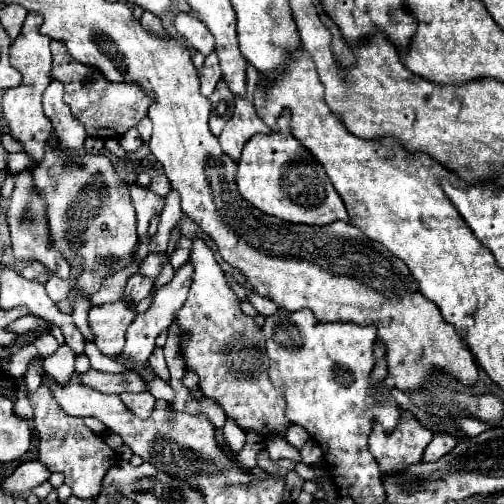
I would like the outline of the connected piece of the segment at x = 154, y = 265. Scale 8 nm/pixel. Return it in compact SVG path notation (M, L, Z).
M149 253L145 259L143 259L143 263L139 265L139 275L143 275L143 277L149 277L151 281L155 281L159 275L161 275L161 271L163 271L163 267L165 267L165 263L169 261L169 255L167 253Z

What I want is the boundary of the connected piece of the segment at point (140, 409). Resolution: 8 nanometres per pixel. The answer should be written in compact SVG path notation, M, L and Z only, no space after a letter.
M147 391L145 393L123 393L121 399L129 407L129 411L133 415L137 415L139 419L147 419L151 415L153 405L155 405L155 397Z

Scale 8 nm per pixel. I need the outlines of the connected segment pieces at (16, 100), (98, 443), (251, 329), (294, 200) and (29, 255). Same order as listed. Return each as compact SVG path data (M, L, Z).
M29 13L25 19L25 25L21 29L21 35L13 41L11 65L21 71L23 81L17 89L7 89L3 95L3 113L9 123L9 133L25 145L25 151L35 159L35 163L39 163L43 159L43 145L49 141L49 137L53 137L53 125L51 125L49 117L43 113L43 105L41 105L43 91L51 83L51 77L49 77L51 37L39 33L41 23L43 23L43 17L39 17L39 13Z
M41 385L37 393L29 395L33 411L35 411L35 429L39 435L39 461L47 465L49 471L61 471L65 475L65 483L71 487L73 495L79 499L91 499L99 493L103 485L103 477L107 475L107 469L115 465L119 459L117 451L113 451L101 435L93 433L79 417L67 415L59 403L51 397L51 391L47 385Z
M191 239L189 263L193 267L193 281L189 297L175 313L181 333L189 333L187 341L181 341L181 353L187 369L199 375L199 389L205 397L217 401L225 415L231 417L243 431L257 431L263 437L283 435L289 425L285 417L283 389L275 387L267 377L265 339L255 321L239 307L237 295L231 291L221 267L217 265L213 251L203 239Z
M287 109L279 115L277 119L277 131L269 133L269 135L255 135L247 141L247 145L243 147L241 159L237 161L237 189L241 193L241 197L245 201L249 201L253 207L257 207L259 211L267 213L267 215L275 215L283 221L289 223L305 223L305 225L329 225L333 221L349 221L349 215L345 211L345 205L339 197L339 193L335 191L335 187L331 185L325 169L315 161L315 157L291 135L289 129L289 113Z
M25 169L21 173L17 173L15 177L15 191L9 199L9 227L11 227L11 247L13 247L13 255L15 259L21 261L41 261L43 265L47 265L57 277L67 277L69 275L69 265L67 261L55 251L47 247L47 239L49 239L49 229L47 229L47 221L45 221L45 205L43 199L33 195L33 183L31 183L31 169Z

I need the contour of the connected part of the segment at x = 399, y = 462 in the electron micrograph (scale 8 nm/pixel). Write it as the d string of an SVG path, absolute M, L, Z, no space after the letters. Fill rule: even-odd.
M401 409L399 425L391 433L383 433L379 423L373 425L371 433L381 473L401 471L409 463L421 461L427 443L433 439L433 431L423 427L421 421L407 409Z

